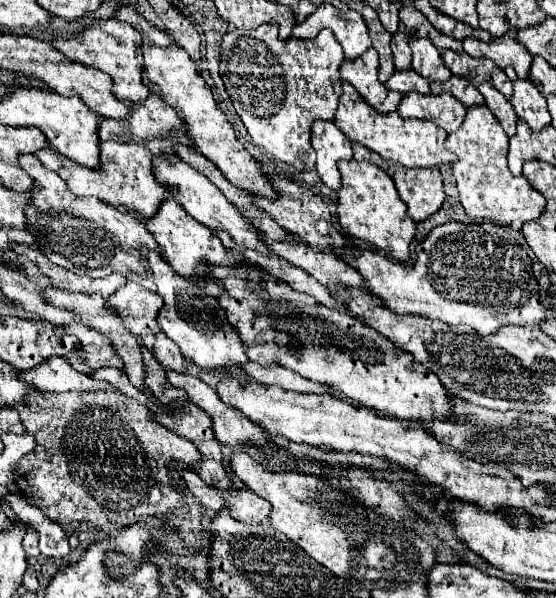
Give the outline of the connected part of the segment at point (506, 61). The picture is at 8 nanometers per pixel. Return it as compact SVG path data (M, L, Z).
M516 29L506 31L506 35L496 37L490 43L468 37L468 39L462 41L462 45L464 45L464 51L472 57L488 57L500 69L514 67L514 71L520 79L528 77L532 55L526 51L526 47L516 43Z

